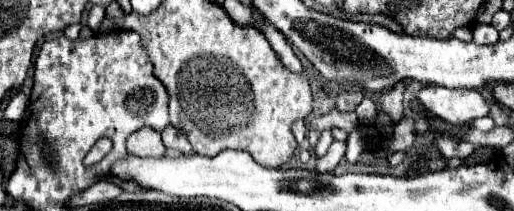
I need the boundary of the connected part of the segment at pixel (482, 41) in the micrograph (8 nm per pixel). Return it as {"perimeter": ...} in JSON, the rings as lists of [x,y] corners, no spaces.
{"perimeter":[[[476,23],[472,27],[472,33],[474,33],[476,45],[490,45],[490,43],[498,41],[498,31],[492,25],[486,25],[486,23]]]}

